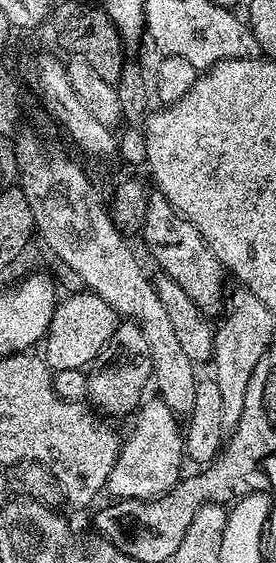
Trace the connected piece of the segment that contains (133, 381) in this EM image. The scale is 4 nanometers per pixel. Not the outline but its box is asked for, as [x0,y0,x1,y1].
[89,321,153,412]

